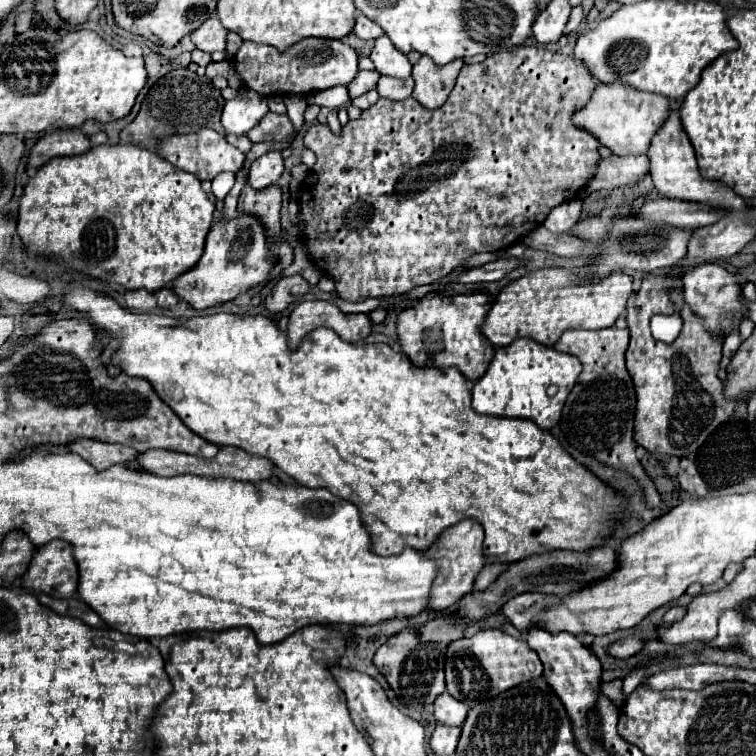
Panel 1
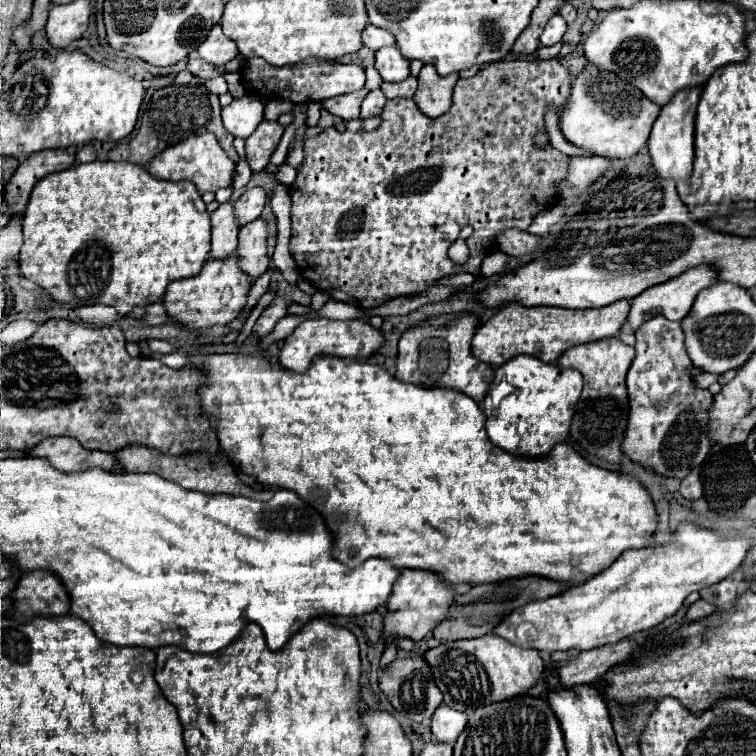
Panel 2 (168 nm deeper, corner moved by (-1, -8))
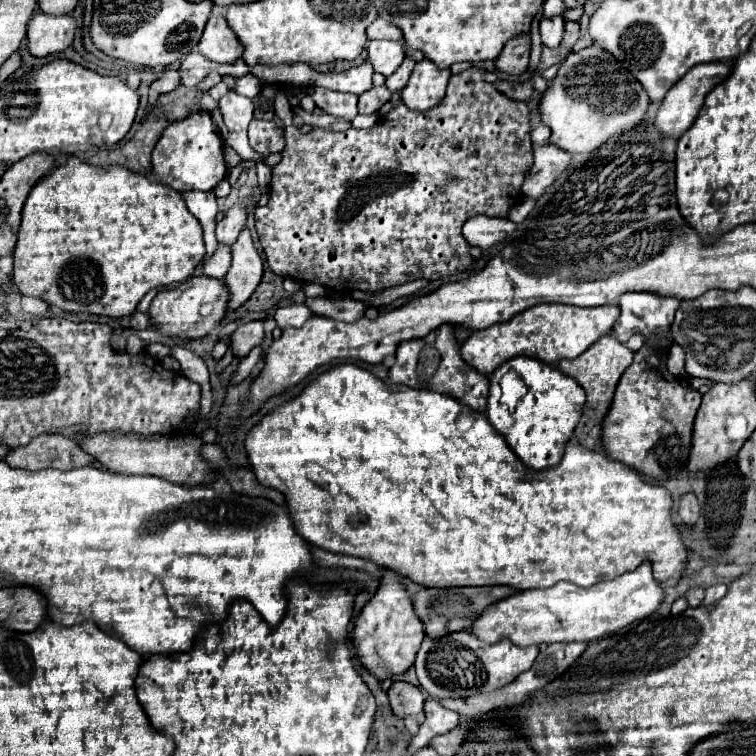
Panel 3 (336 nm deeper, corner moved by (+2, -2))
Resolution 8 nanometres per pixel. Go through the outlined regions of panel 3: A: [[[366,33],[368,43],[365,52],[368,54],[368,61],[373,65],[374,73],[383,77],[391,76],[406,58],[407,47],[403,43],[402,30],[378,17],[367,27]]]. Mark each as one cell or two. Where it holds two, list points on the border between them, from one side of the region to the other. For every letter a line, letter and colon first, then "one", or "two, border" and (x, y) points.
A: two, border (368, 41), (372, 39), (402, 41)

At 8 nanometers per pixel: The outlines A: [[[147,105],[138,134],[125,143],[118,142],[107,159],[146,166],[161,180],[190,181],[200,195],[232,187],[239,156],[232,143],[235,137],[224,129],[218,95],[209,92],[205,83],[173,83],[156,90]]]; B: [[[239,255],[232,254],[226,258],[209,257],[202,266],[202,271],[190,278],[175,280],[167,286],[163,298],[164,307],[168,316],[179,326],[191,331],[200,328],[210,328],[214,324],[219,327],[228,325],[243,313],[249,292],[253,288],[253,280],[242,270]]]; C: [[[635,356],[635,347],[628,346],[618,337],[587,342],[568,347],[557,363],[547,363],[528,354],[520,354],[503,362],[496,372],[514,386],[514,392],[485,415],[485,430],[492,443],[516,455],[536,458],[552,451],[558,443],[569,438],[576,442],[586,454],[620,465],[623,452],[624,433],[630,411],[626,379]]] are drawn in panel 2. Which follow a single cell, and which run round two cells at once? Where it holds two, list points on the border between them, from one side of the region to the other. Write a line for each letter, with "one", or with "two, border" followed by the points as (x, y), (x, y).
A: two, border (235, 163), (223, 151), (215, 137), (209, 131), (205, 131), (169, 145), (146, 166)
B: one
C: two, border (556, 364), (563, 367), (573, 367), (582, 377), (582, 388), (570, 420), (568, 437)

